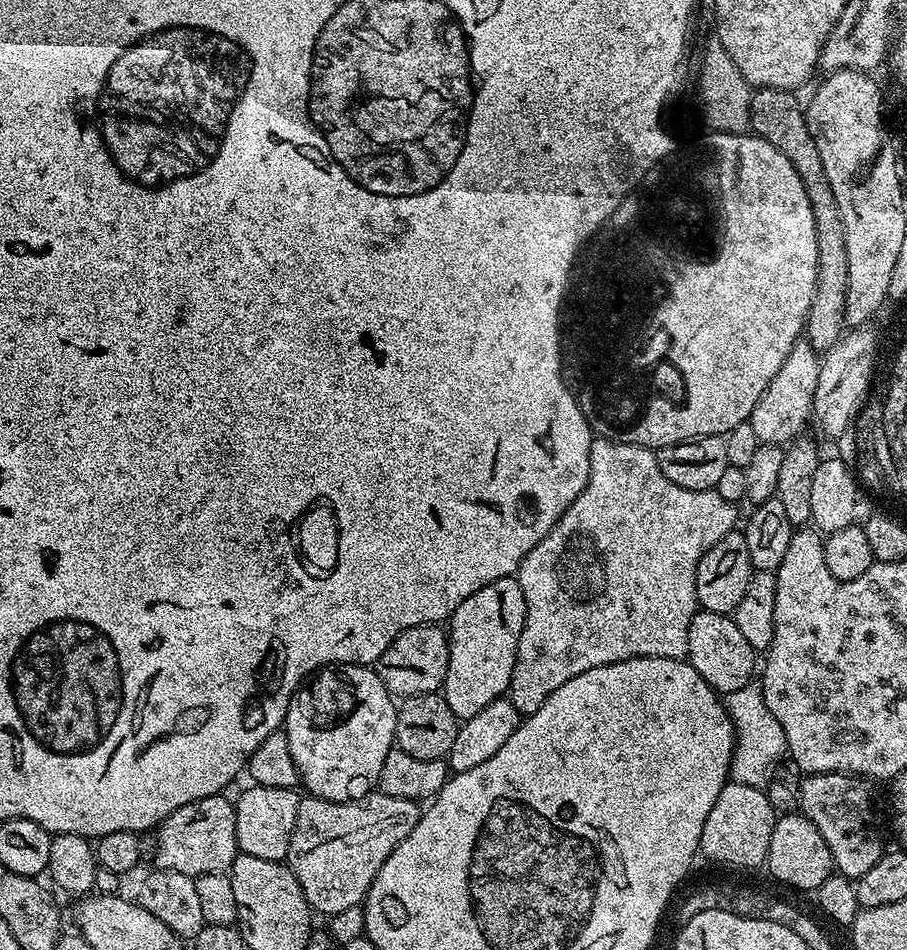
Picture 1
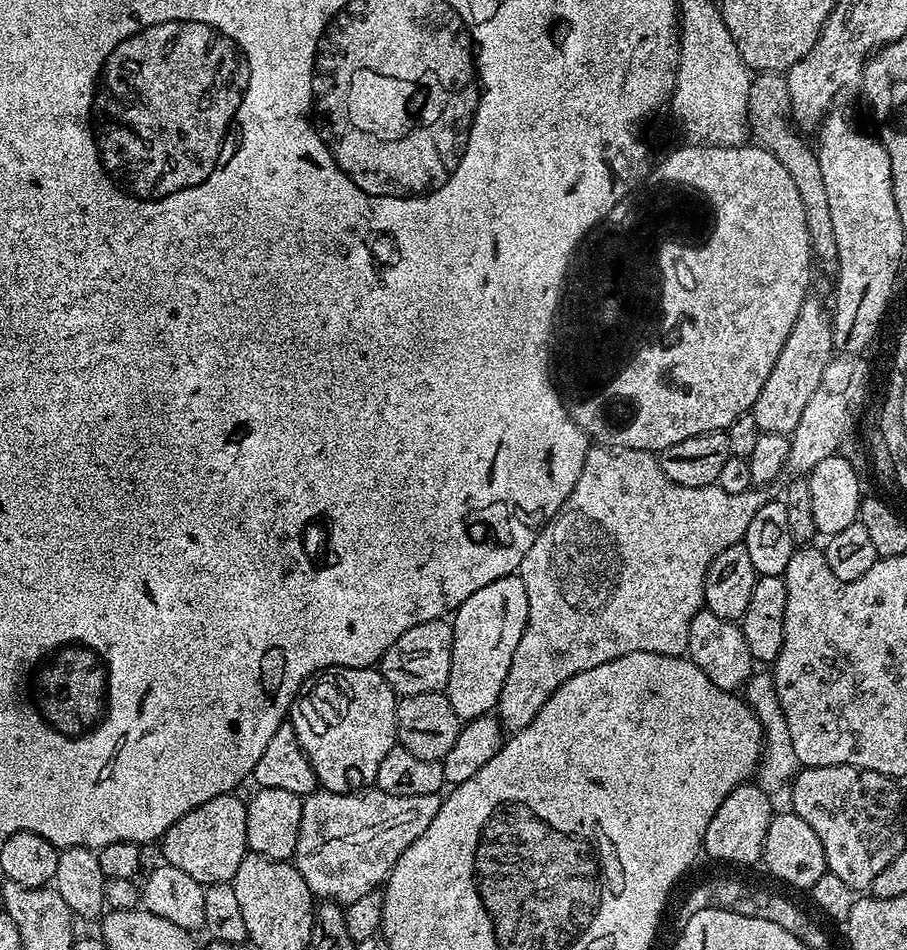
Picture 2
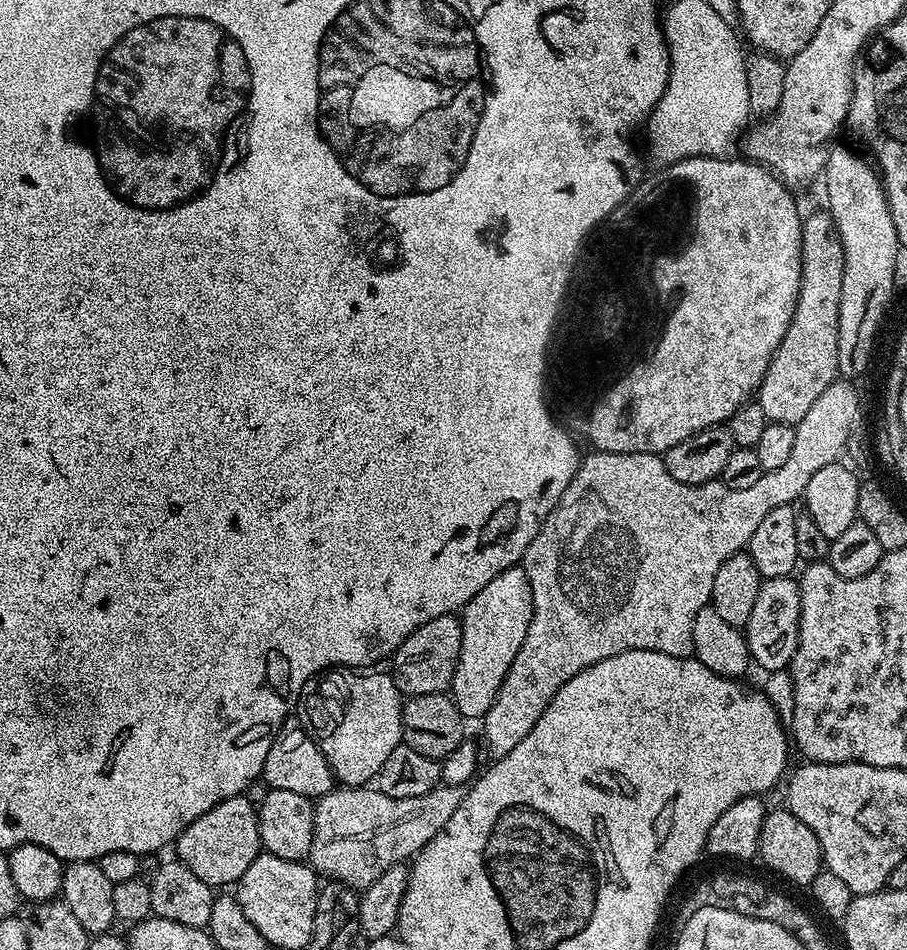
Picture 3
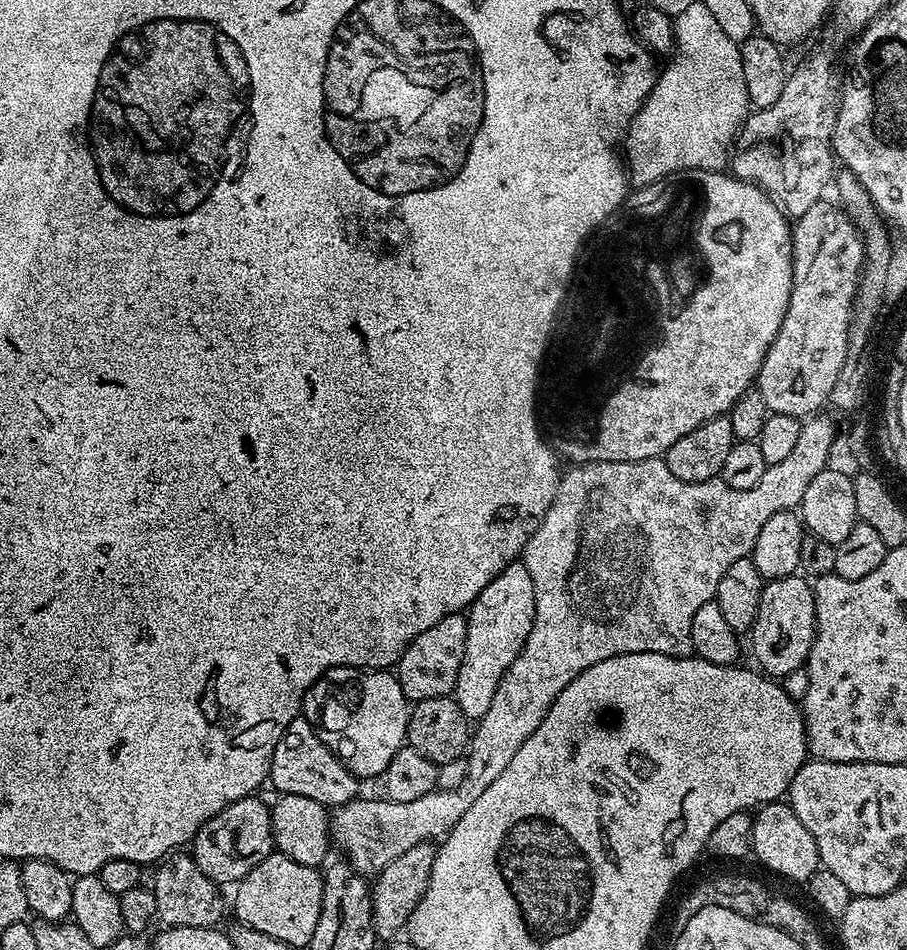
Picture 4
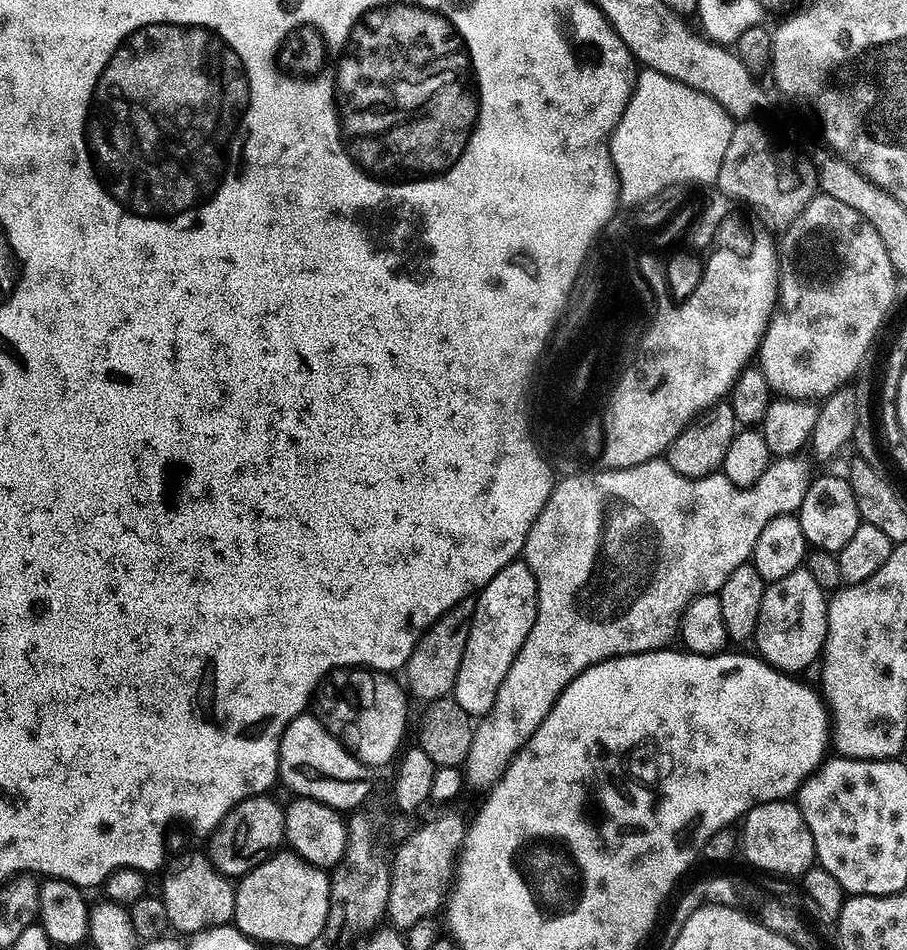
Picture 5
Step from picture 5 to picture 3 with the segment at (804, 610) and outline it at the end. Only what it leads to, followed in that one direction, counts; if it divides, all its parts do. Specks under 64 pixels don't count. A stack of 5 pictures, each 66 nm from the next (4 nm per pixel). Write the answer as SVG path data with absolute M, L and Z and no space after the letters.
M779 576L769 580L761 579L758 599L754 602L750 618L742 629L748 643L751 663L765 668L765 673L787 669L798 646L800 629L800 585L792 576Z

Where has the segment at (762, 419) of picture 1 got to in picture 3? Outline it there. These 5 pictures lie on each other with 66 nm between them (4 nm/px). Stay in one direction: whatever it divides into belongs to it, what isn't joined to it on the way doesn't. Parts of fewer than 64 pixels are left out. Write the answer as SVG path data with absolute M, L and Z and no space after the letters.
M827 211L803 217L802 278L790 326L772 356L760 383L758 403L774 424L795 425L806 418L810 406L838 376L838 302L842 294L844 251L836 224Z

